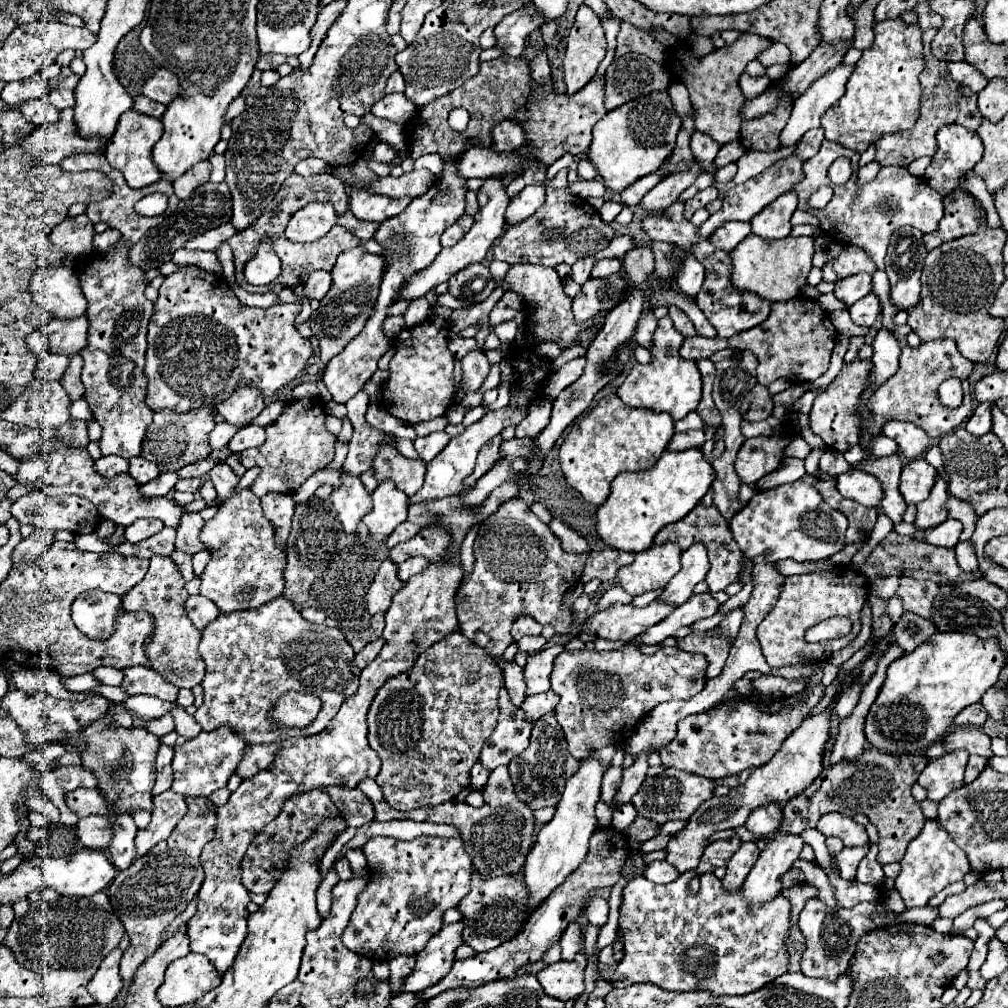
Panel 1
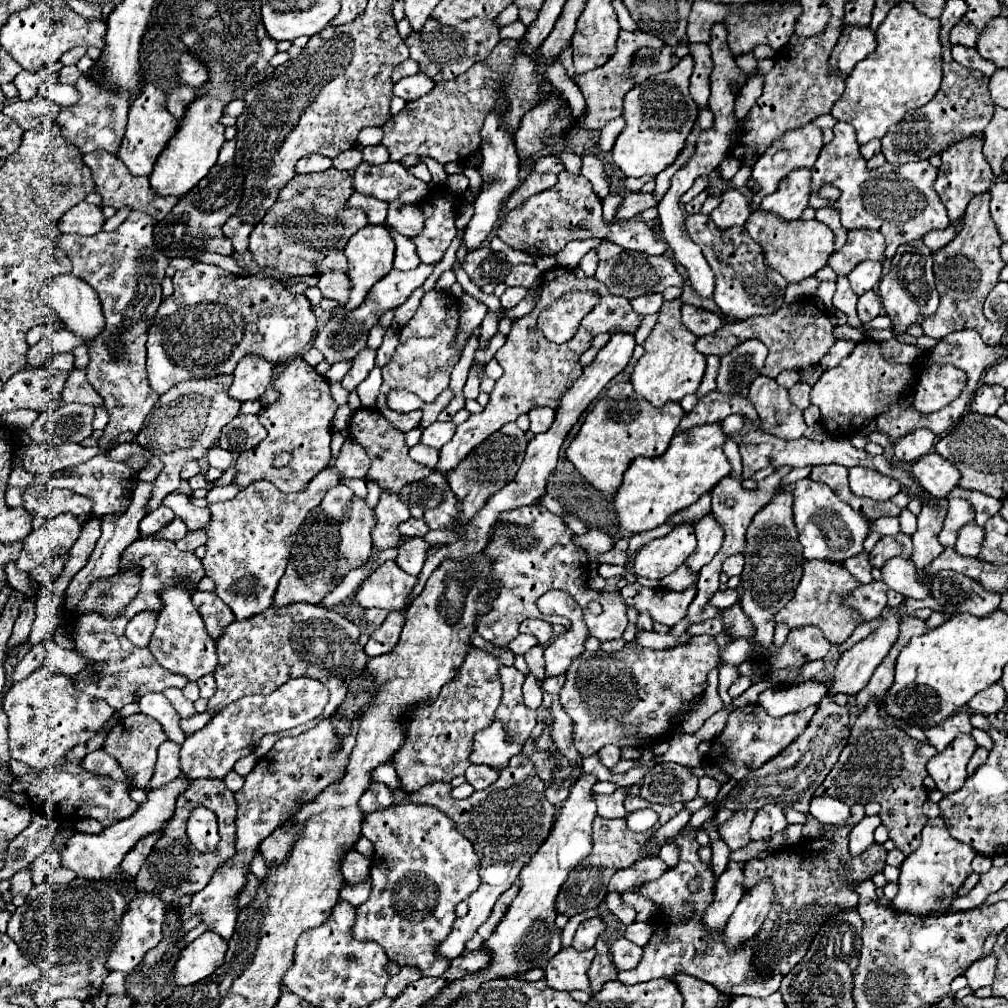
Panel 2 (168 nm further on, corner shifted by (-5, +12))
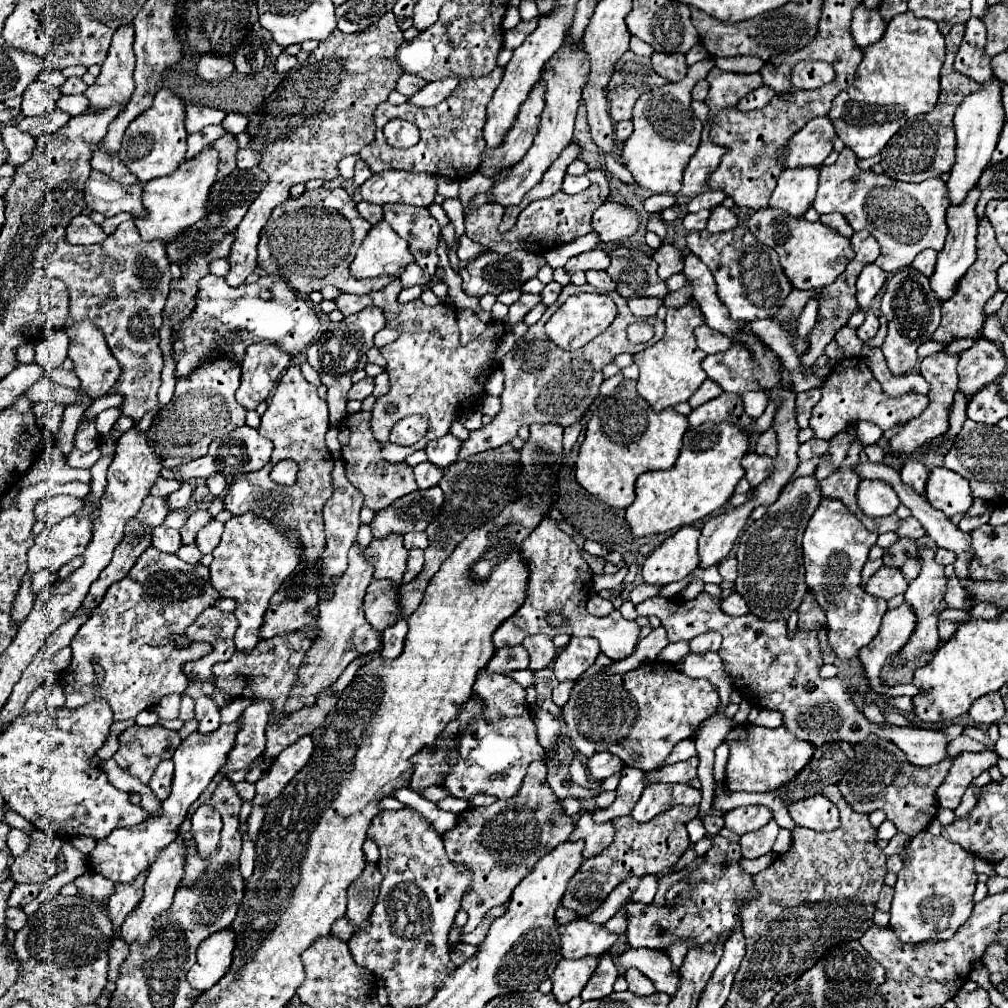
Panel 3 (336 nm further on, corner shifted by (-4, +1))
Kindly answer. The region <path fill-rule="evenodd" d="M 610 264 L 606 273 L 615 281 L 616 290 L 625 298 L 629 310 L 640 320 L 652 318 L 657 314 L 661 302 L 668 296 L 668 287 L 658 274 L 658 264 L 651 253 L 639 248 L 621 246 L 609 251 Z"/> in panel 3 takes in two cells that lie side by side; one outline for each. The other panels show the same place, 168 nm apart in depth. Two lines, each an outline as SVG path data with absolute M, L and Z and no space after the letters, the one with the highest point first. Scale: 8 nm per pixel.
M621 246L609 251L610 264L606 273L615 281L616 290L626 299L638 297L656 297L665 299L668 296L668 287L658 274L658 264L652 259L651 253L645 253L639 248Z
M638 297L626 299L629 310L635 317L640 320L646 320L652 318L657 314L657 309L661 306L663 300L656 297Z

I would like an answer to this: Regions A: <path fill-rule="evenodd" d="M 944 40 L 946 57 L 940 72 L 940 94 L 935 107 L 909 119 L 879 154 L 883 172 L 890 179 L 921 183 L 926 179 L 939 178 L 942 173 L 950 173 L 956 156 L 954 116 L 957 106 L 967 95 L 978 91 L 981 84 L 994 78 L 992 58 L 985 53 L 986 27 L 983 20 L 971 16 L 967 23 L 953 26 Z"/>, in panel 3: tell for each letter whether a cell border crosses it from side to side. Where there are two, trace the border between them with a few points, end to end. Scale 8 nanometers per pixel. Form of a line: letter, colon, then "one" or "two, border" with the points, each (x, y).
A: two, border (964, 24), (964, 32), (953, 60), (953, 67), (980, 84)

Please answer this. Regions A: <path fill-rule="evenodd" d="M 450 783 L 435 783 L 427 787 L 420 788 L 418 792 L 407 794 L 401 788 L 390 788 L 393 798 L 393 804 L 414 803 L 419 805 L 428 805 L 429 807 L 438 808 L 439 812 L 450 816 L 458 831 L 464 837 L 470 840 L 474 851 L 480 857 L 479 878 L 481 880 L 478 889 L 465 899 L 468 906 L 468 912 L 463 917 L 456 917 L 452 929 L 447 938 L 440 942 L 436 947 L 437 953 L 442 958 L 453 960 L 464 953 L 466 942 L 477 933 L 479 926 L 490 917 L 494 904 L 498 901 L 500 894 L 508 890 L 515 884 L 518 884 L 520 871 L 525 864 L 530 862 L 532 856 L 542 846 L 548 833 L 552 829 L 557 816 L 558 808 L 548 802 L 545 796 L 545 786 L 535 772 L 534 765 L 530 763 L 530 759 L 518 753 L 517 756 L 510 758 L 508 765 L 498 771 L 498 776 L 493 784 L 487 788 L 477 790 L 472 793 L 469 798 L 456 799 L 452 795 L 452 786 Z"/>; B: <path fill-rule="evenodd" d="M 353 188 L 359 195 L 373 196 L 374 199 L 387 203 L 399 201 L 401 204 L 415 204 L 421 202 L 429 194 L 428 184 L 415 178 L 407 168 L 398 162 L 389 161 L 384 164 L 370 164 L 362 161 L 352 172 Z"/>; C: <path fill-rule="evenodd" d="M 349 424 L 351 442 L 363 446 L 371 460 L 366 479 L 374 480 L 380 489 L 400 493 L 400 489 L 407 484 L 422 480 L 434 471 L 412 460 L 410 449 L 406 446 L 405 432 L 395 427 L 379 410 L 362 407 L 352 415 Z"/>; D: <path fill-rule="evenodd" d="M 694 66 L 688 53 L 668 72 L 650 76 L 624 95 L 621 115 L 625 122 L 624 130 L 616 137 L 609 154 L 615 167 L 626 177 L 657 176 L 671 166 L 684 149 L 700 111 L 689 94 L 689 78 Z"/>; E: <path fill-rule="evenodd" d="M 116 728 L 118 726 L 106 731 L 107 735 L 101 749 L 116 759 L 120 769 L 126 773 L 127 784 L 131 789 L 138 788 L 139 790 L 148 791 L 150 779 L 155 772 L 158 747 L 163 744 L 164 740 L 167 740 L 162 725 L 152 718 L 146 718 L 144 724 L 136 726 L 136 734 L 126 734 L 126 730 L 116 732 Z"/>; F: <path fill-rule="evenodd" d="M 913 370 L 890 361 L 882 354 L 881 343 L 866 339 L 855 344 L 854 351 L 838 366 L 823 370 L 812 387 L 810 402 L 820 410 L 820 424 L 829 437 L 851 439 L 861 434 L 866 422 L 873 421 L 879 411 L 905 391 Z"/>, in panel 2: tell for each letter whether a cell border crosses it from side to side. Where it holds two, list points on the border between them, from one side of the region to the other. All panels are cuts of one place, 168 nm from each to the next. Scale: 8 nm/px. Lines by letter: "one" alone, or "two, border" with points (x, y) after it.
A: one
B: one
C: one
D: one
E: one
F: one

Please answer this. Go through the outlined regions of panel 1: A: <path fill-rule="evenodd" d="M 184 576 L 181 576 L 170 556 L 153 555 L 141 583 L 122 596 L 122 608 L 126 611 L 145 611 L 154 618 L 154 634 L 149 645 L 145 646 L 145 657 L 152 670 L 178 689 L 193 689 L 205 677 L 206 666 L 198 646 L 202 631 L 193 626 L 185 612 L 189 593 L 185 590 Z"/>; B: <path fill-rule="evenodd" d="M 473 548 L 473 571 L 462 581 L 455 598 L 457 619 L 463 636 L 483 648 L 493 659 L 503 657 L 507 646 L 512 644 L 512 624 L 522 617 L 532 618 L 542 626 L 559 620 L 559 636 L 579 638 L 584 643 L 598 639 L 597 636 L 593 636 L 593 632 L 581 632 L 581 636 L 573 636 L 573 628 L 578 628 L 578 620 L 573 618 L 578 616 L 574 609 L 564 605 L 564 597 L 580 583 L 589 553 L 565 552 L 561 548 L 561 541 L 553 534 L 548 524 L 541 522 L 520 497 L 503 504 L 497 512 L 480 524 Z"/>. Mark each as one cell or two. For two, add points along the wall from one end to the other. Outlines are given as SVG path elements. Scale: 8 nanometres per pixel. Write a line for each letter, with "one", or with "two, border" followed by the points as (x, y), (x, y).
A: one
B: one

